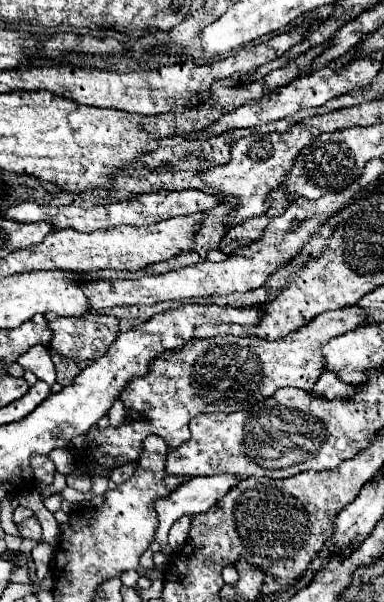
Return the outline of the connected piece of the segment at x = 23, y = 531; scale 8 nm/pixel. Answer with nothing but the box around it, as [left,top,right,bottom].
[19,517,41,541]

